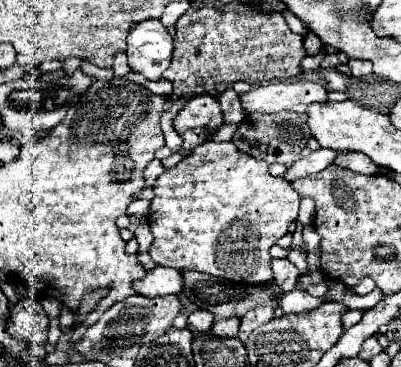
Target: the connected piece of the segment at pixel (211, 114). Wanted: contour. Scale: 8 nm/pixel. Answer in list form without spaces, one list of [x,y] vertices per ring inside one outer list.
[[[202,94],[188,100],[186,106],[174,116],[172,124],[174,124],[174,130],[184,140],[184,152],[170,154],[168,158],[164,158],[162,160],[164,168],[174,168],[184,158],[186,152],[194,150],[198,144],[206,140],[206,136],[216,132],[224,124],[224,118],[216,98]]]

